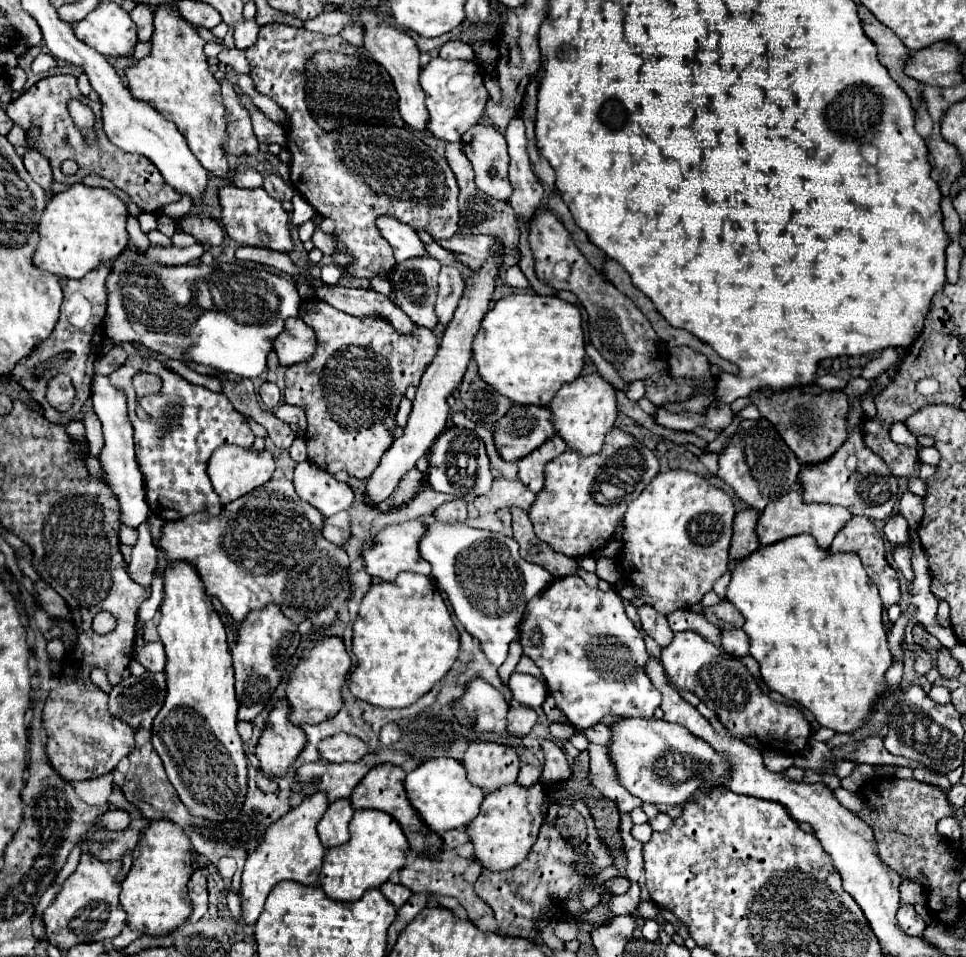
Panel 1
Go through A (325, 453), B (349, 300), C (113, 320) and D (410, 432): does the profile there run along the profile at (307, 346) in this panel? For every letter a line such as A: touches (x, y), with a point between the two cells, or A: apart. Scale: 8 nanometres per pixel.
A: touches (314, 339)
B: apart
C: touches (275, 337)
D: apart

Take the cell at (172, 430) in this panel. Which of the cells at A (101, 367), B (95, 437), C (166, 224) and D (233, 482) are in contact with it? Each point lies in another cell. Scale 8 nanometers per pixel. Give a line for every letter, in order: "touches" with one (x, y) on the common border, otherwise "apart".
A: touches (120, 366)
B: apart
C: apart
D: touches (207, 465)

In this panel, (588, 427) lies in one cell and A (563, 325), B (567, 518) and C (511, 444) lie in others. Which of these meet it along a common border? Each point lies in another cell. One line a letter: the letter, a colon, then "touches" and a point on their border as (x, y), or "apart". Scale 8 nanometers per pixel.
A: touches (561, 386)
B: touches (581, 455)
C: touches (550, 420)

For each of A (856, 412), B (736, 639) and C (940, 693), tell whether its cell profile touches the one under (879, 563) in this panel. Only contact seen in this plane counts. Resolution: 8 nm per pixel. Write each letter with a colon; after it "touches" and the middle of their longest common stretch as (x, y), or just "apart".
A: touches (863, 516)
B: apart
C: apart

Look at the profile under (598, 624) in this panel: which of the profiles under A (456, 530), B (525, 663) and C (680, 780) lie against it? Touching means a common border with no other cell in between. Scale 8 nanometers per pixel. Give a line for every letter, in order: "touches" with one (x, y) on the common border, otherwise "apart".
A: touches (536, 595)
B: touches (537, 666)
C: touches (636, 716)

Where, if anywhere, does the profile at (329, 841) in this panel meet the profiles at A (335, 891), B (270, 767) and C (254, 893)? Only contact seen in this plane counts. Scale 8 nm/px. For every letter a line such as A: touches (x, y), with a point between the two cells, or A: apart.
A: touches (348, 834)
B: apart
C: touches (316, 828)

